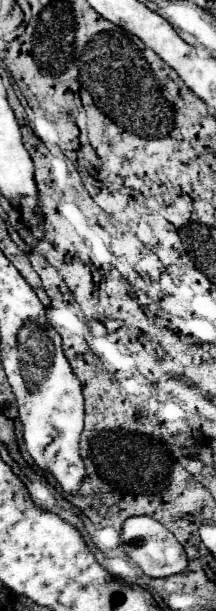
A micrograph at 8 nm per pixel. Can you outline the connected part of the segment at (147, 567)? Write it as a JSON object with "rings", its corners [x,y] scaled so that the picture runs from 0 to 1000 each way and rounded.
{"rings":[[[611,845],[565,861],[565,897],[602,910],[611,920],[630,920],[676,943],[704,946],[769,946],[796,939],[824,939],[861,930],[861,903],[833,894],[833,887],[787,874],[778,864],[759,864],[741,854],[704,851],[694,845]]]}

